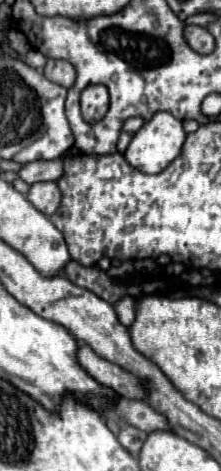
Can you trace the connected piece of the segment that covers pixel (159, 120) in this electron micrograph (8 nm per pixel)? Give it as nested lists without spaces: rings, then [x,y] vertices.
[[[157,112],[133,134],[125,160],[145,174],[159,174],[179,156],[185,140],[183,122],[171,112]]]

